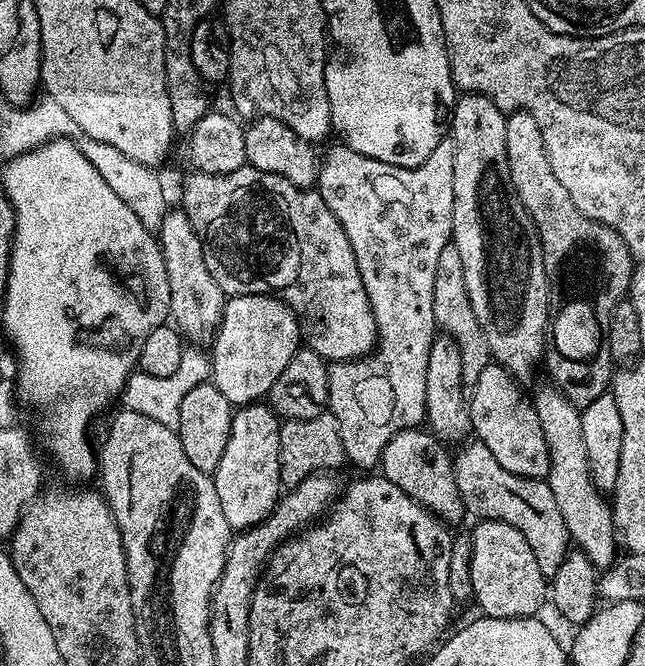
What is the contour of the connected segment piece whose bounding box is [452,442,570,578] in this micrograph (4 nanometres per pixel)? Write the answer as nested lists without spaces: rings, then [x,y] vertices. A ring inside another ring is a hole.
[[[468,442],[457,448],[460,449],[454,452],[452,465],[458,482],[458,490],[462,494],[465,513],[472,515],[473,512],[480,520],[501,520],[514,526],[520,531],[522,538],[530,542],[530,550],[534,550],[538,570],[542,570],[545,578],[558,574],[558,566],[562,566],[562,562],[568,557],[570,551],[570,537],[566,518],[562,518],[562,510],[558,510],[558,502],[554,502],[554,490],[550,490],[547,479],[535,480],[518,474],[510,474],[510,470],[498,466],[498,458],[494,458],[494,454],[490,454],[490,450],[486,450],[486,446],[482,443]]]

